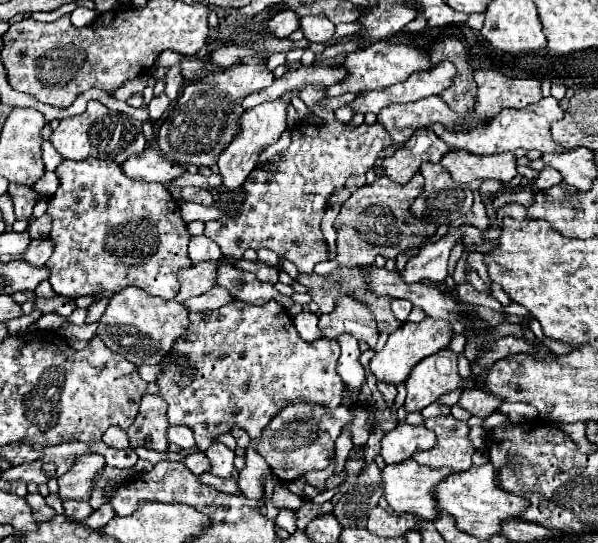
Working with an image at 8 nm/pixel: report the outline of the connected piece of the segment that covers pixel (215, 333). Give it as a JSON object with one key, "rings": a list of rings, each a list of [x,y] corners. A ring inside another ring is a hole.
{"rings":[[[232,301],[214,311],[190,313],[188,319],[190,325],[186,333],[176,339],[168,357],[164,357],[164,361],[158,365],[160,375],[156,377],[156,385],[158,395],[168,403],[168,423],[190,427],[200,451],[206,451],[220,435],[230,433],[232,427],[242,427],[252,441],[245,454],[246,466],[240,471],[237,482],[240,493],[244,493],[248,499],[259,500],[264,495],[264,483],[270,469],[265,459],[256,453],[256,443],[260,441],[262,431],[272,421],[272,417],[276,417],[288,403],[296,399],[334,411],[348,393],[348,385],[336,371],[340,345],[336,339],[326,337],[304,343],[296,333],[296,327],[292,327],[290,315],[278,301],[268,301],[260,307]]]}

